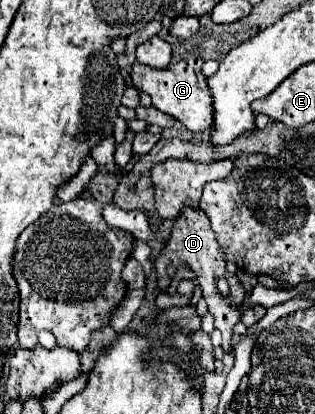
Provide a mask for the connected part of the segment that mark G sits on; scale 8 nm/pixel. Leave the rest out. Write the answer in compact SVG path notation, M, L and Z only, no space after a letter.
M201 58L181 60L167 70L153 70L145 68L143 64L133 64L131 78L133 86L137 90L147 92L153 100L153 106L157 106L161 112L173 116L191 132L209 132L213 128L213 98L207 86L207 78L201 72L201 66L203 66Z

